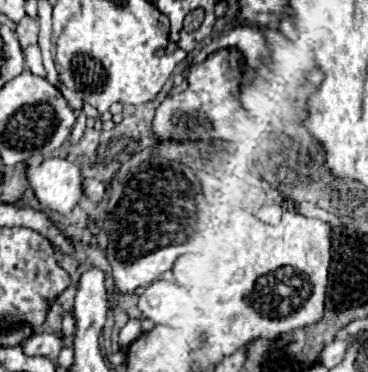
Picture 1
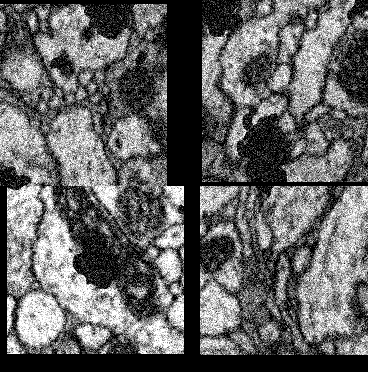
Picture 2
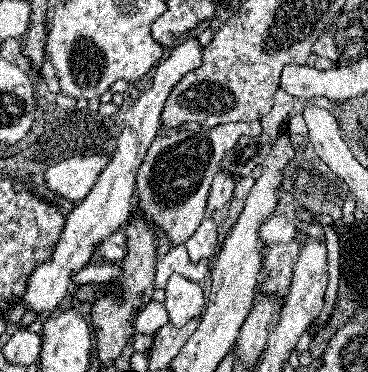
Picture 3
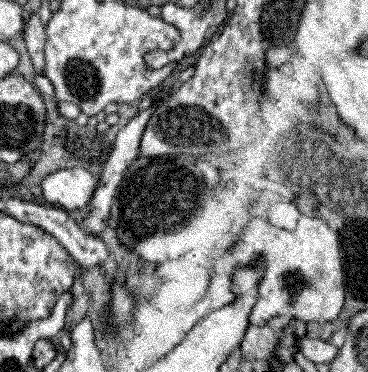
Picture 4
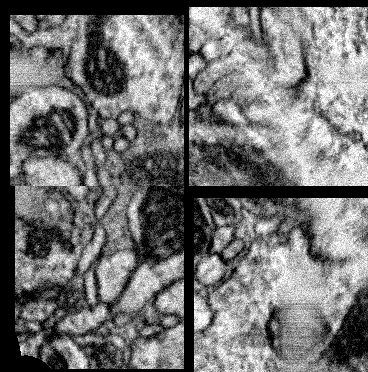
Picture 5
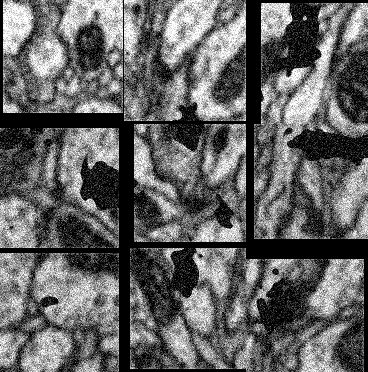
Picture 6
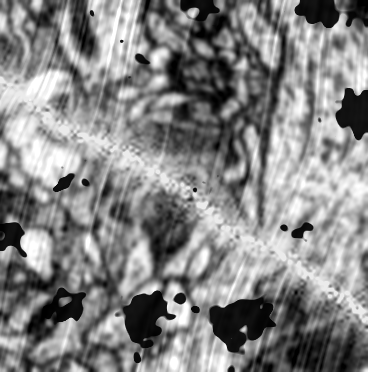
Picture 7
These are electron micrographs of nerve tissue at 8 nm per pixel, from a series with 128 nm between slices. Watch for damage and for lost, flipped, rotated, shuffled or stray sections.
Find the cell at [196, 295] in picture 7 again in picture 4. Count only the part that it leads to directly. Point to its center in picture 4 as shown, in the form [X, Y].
[302, 269]

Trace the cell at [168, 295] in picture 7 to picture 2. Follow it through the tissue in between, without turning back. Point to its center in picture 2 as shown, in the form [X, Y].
[213, 311]

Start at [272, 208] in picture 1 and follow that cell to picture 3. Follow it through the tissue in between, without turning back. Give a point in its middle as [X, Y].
[277, 229]

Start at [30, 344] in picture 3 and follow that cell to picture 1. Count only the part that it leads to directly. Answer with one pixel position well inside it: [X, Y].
[50, 345]

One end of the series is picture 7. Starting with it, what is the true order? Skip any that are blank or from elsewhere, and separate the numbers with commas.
7, 5, 1, 4, 3, 6, 2

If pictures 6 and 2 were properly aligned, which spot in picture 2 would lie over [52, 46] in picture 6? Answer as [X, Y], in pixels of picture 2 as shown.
[27, 61]

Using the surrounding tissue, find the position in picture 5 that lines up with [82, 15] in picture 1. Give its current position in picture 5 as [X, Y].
[98, 20]

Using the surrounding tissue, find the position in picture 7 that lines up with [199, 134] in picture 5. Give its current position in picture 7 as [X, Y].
[192, 113]

